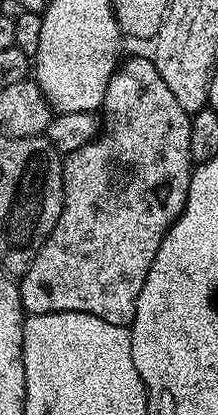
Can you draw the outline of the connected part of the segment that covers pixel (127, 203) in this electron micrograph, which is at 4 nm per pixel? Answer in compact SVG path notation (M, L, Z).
M151 57L126 58L112 72L112 79L106 88L102 107L102 132L97 134L96 139L90 144L78 148L78 152L64 158L62 216L58 216L58 224L54 224L54 232L50 232L46 244L42 244L38 256L34 256L34 264L30 264L30 268L18 282L20 305L29 315L57 314L63 310L66 312L86 312L90 316L98 316L98 320L106 320L106 324L131 327L138 304L138 292L142 292L142 284L146 284L146 272L150 272L150 264L154 264L154 256L158 256L158 248L162 244L166 232L175 224L176 218L184 210L188 185L194 169L194 163L190 156L190 116L182 108L182 104L178 104L178 100L174 100L174 92L170 92L170 88L166 88L166 80L162 80L156 63Z

